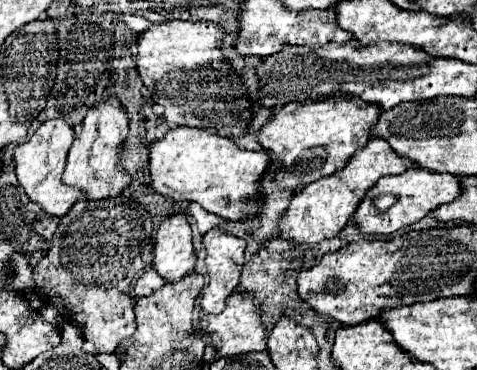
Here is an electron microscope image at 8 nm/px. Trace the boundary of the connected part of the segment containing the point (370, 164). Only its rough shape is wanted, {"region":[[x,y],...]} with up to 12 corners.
{"region":[[372,137],[280,219],[298,243],[336,237],[380,177],[414,167]]}

